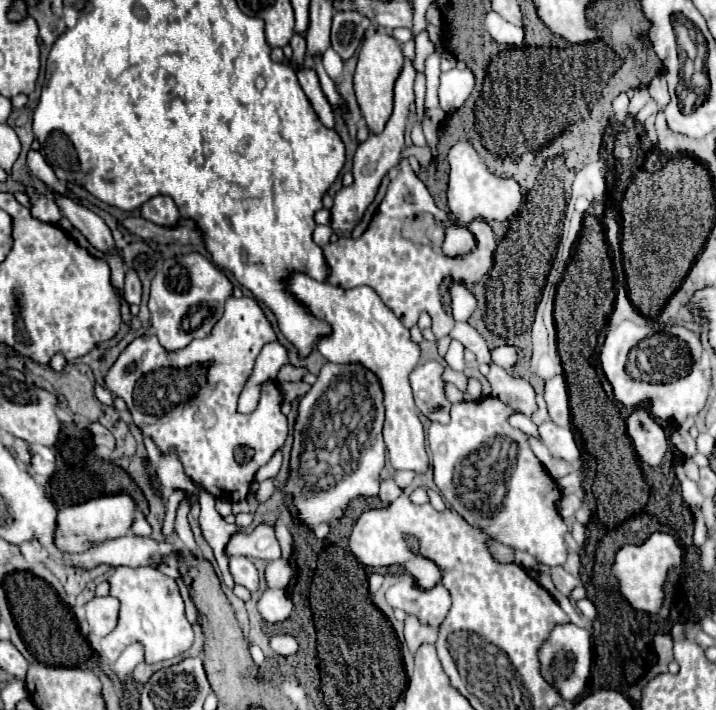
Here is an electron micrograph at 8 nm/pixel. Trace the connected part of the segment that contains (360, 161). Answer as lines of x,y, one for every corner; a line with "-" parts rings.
404,58
404,68
400,70
400,76
396,78
394,84
394,112
384,128
382,134
374,136
370,134
366,142
362,142
354,154
354,184
348,187
342,187
340,192
334,198
334,206
330,210
330,228
332,230
342,230
342,232
350,232
358,220
362,218
364,210
368,208
368,202
374,200
376,190
382,182
382,178
386,176
386,172
390,168
394,168
400,162
400,150
404,146
404,130
406,130
406,116
408,116
408,108
414,102
414,78
416,78
416,70
412,66
412,62
408,58

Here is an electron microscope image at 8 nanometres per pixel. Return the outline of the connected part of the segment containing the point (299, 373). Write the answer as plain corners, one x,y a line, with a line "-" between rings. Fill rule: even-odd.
284,365
278,372
277,380
281,382
296,382
302,380
302,377
308,373
307,368
297,367
290,370
290,365

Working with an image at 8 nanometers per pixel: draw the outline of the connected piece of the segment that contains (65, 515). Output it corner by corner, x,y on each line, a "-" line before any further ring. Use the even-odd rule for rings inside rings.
126,494
100,496
84,504
62,508
60,516
56,518
56,548
60,548
62,552
86,552
88,548
98,546
100,540
112,540
112,536
124,536
132,526
132,514
134,514
134,502

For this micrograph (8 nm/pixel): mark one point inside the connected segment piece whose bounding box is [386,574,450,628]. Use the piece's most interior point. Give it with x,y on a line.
430,607

